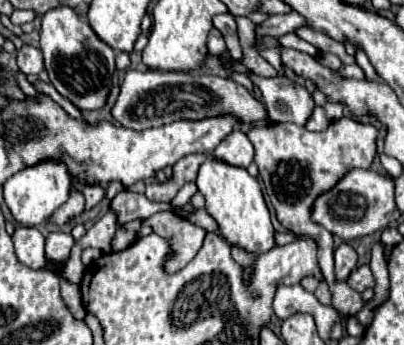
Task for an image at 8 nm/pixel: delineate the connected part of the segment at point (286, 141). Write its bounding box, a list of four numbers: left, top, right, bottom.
[248,118,378,316]

